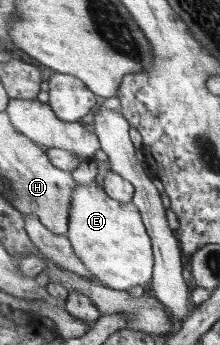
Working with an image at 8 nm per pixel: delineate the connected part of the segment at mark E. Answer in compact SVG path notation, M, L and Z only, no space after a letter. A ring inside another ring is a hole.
M96 181L88 186L78 184L72 198L70 229L66 235L73 243L75 252L101 284L115 290L131 290L135 286L147 288L147 284L152 282L155 268L154 246L142 213L134 201L119 202L111 198Z

